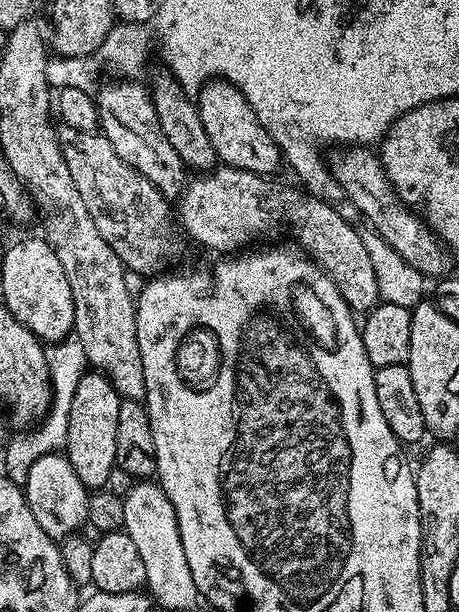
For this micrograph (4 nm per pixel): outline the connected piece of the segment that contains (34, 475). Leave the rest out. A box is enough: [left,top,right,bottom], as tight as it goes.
[23,454,90,541]

